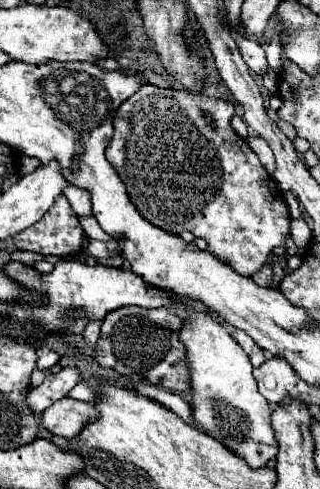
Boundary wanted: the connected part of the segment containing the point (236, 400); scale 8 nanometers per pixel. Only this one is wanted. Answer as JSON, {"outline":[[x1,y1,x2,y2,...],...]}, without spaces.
{"outline":[[186,304,180,342,186,348,186,362,192,378,190,410,196,426,218,442,224,442,228,450,242,456,252,468,262,468,270,458,276,458,278,440,270,426,270,404,258,392,248,354,234,342,218,316,204,306]]}

